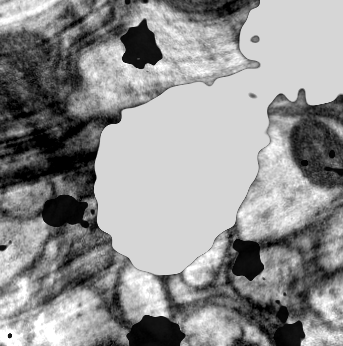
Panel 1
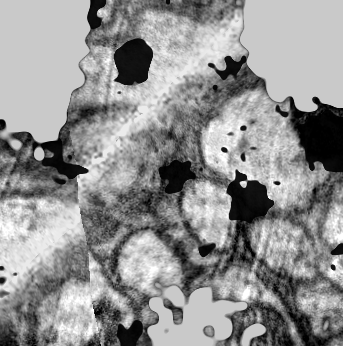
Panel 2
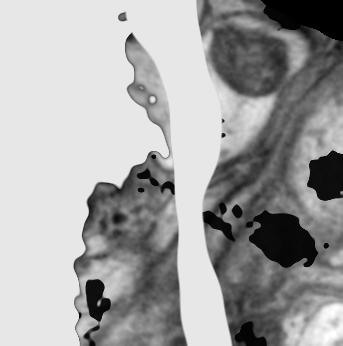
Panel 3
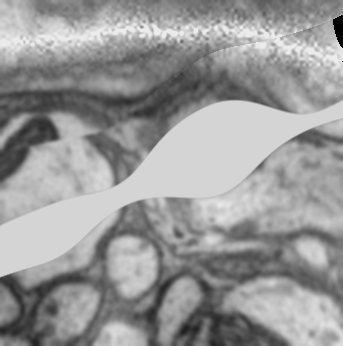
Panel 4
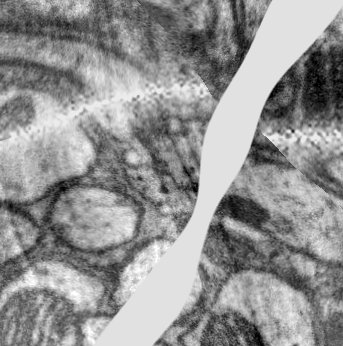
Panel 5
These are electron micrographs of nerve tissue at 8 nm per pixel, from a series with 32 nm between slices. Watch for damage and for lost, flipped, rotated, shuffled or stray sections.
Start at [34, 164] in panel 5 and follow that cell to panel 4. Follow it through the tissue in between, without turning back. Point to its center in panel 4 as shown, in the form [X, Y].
[30, 163]

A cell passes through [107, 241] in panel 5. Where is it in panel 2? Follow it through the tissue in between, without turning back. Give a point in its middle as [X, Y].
[212, 208]

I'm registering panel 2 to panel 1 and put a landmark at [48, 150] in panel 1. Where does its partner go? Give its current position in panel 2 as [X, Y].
[30, 178]

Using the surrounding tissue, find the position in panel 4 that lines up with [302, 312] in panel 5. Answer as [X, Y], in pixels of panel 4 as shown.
[335, 317]

